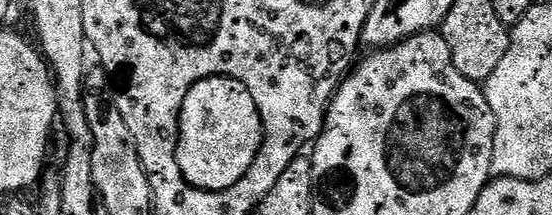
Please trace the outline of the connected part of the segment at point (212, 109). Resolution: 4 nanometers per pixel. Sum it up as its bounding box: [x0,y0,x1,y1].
[181,80,266,192]

